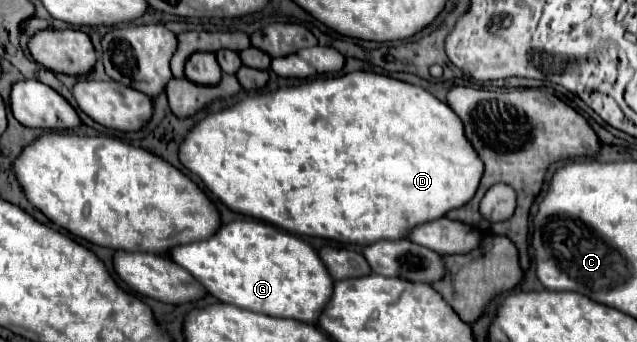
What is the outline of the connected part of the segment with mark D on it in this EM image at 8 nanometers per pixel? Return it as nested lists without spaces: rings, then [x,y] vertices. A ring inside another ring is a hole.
[[[353,71],[347,75],[331,77],[331,79],[315,79],[311,83],[295,85],[295,87],[281,87],[273,93],[265,95],[249,95],[243,101],[235,103],[229,109],[217,111],[213,115],[207,115],[181,143],[179,149],[179,159],[181,163],[197,173],[201,181],[211,189],[229,209],[255,217],[259,221],[265,221],[269,225],[281,227],[293,235],[307,235],[307,237],[321,237],[321,239],[335,239],[339,243],[349,243],[349,245],[371,245],[377,241],[399,241],[407,239],[407,235],[423,223],[435,221],[445,217],[451,209],[463,207],[467,201],[473,199],[479,181],[483,177],[483,161],[479,153],[473,149],[471,141],[465,137],[463,123],[455,111],[433,97],[429,91],[423,87],[411,85],[397,81],[387,75],[377,75],[369,71]]]

